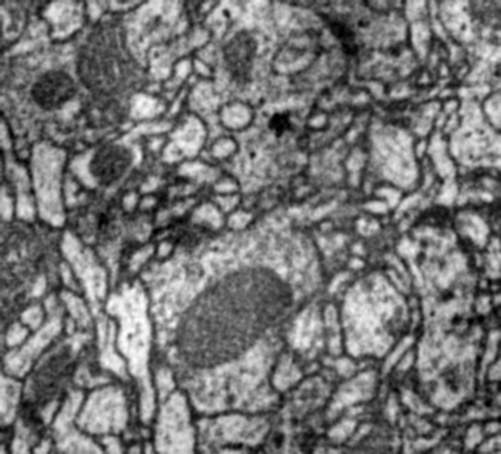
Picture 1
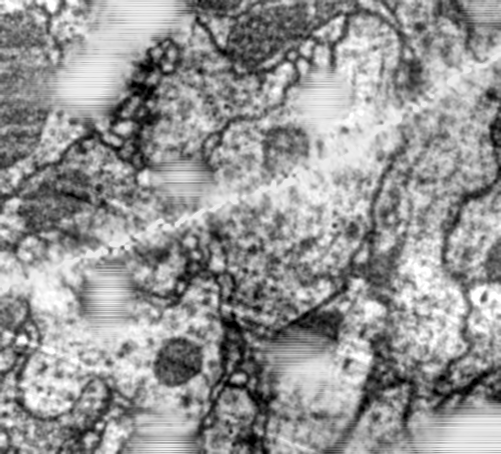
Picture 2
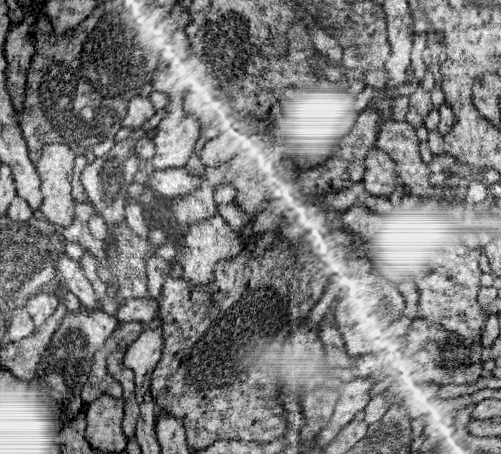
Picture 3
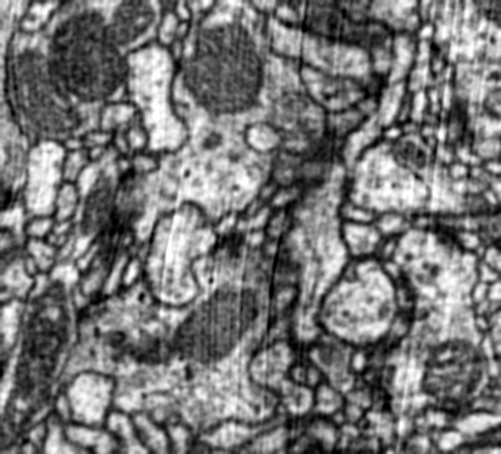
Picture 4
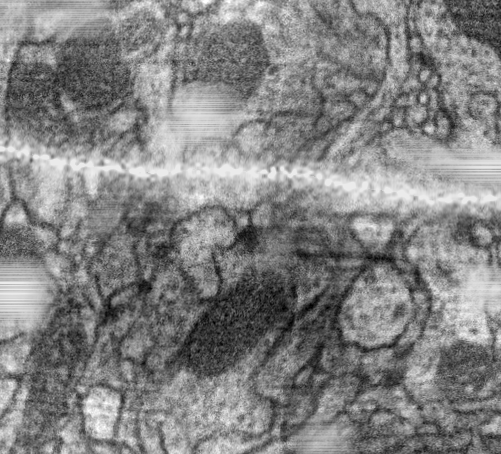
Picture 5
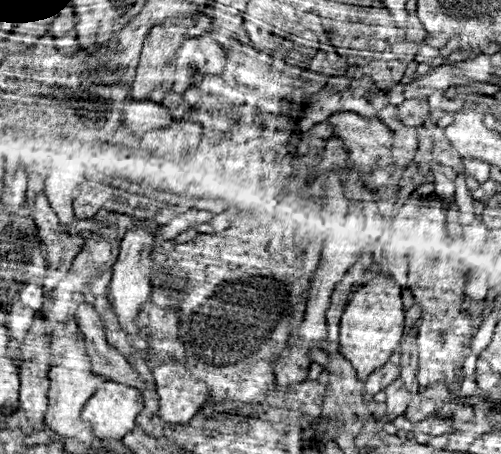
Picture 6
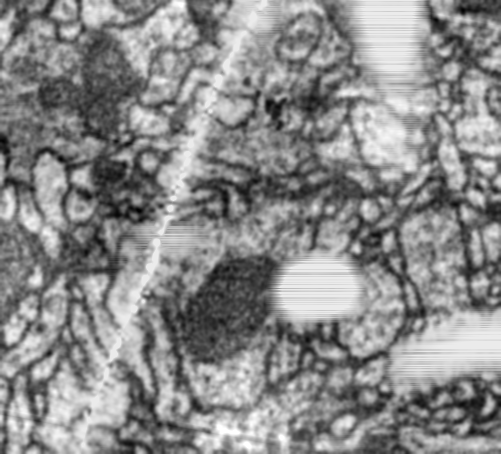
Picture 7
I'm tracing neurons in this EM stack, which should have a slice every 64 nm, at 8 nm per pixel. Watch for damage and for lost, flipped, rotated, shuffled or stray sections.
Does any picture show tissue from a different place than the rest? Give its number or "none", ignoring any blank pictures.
2

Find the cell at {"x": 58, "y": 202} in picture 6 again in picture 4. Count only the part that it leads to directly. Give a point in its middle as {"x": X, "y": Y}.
{"x": 44, "y": 164}

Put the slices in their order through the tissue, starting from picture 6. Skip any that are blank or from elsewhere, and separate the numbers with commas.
6, 7, 1, 3, 5, 4

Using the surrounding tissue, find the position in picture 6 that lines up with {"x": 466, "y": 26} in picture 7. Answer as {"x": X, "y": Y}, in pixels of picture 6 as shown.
{"x": 453, "y": 36}

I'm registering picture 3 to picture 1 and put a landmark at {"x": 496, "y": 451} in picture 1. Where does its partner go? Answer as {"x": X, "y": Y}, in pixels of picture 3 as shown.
{"x": 495, "y": 416}

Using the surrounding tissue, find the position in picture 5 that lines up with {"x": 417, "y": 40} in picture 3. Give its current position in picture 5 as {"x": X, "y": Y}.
{"x": 414, "y": 61}

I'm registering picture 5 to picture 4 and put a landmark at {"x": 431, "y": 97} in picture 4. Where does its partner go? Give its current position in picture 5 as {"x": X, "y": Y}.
{"x": 421, "y": 99}

